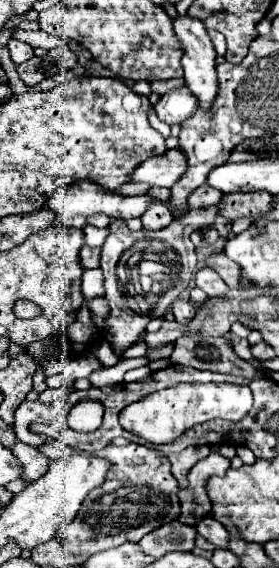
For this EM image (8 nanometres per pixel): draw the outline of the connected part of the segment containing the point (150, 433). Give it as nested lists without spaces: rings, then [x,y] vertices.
[[[228,382],[180,383],[160,392],[152,392],[142,400],[125,407],[119,414],[119,422],[125,430],[138,434],[150,444],[168,444],[180,438],[188,428],[214,418],[240,422],[250,412],[250,408],[252,408],[252,390],[248,386]]]

